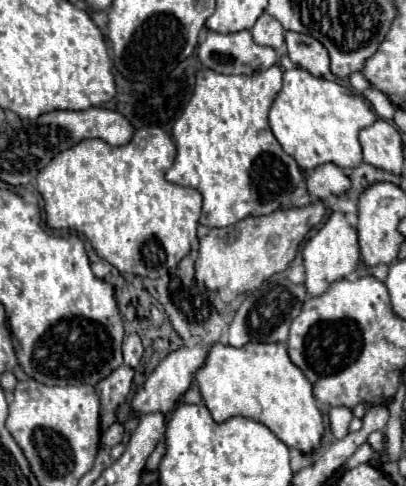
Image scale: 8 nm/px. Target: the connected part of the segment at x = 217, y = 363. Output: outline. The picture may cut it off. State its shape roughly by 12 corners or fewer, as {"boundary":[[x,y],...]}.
{"boundary":[[282,342],[214,344],[196,384],[218,424],[314,452],[324,424]]}

